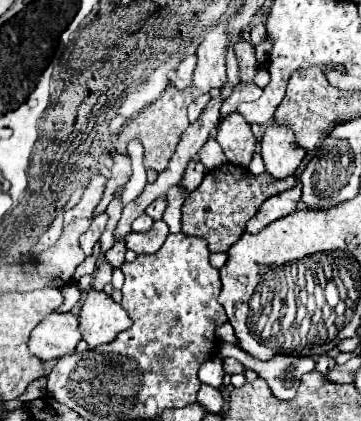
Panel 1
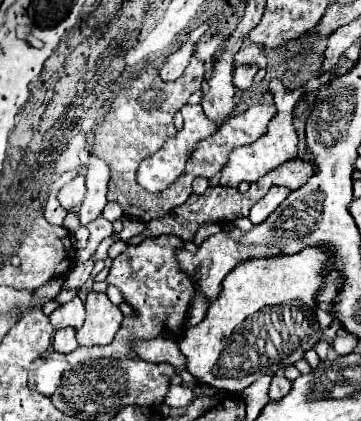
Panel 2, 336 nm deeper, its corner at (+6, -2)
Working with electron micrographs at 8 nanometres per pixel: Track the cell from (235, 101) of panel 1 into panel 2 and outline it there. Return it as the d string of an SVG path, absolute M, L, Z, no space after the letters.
M237 66L235 68L235 76L233 76L233 82L239 90L247 90L251 88L253 84L253 76L257 74L257 66Z

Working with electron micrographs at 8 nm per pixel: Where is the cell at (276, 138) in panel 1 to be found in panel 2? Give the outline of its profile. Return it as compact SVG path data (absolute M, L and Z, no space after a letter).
M325 73L317 78L312 78L306 85L299 89L287 90L282 83L273 79L269 82L269 88L273 98L275 98L275 106L277 106L277 116L269 122L269 130L263 138L259 138L257 142L249 144L249 146L241 146L241 148L235 148L231 150L229 154L229 160L225 164L225 168L221 170L221 186L227 186L227 188L237 188L241 182L257 182L261 176L265 176L267 172L275 170L277 166L281 166L283 162L287 160L293 160L297 158L297 133L293 124L291 124L291 114L293 114L293 108L295 104L299 102L299 98L303 94L308 94L314 90L319 89L322 85L329 82L330 78L334 76L332 73Z

